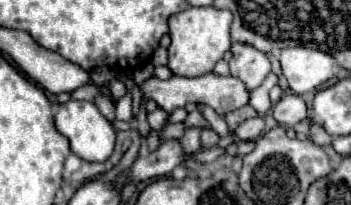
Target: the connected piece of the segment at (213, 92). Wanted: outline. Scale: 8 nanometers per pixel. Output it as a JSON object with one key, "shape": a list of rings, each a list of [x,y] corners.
{"shape":[[[207,73],[201,77],[191,77],[191,79],[171,77],[167,81],[151,77],[141,85],[141,91],[143,91],[145,99],[155,99],[157,105],[163,107],[167,113],[171,113],[177,107],[183,107],[185,103],[205,103],[205,105],[213,107],[219,115],[225,115],[225,113],[231,113],[235,109],[249,105],[249,97],[251,97],[251,91],[245,87],[245,83],[241,79],[237,79],[233,75],[223,77],[217,73]]]}

